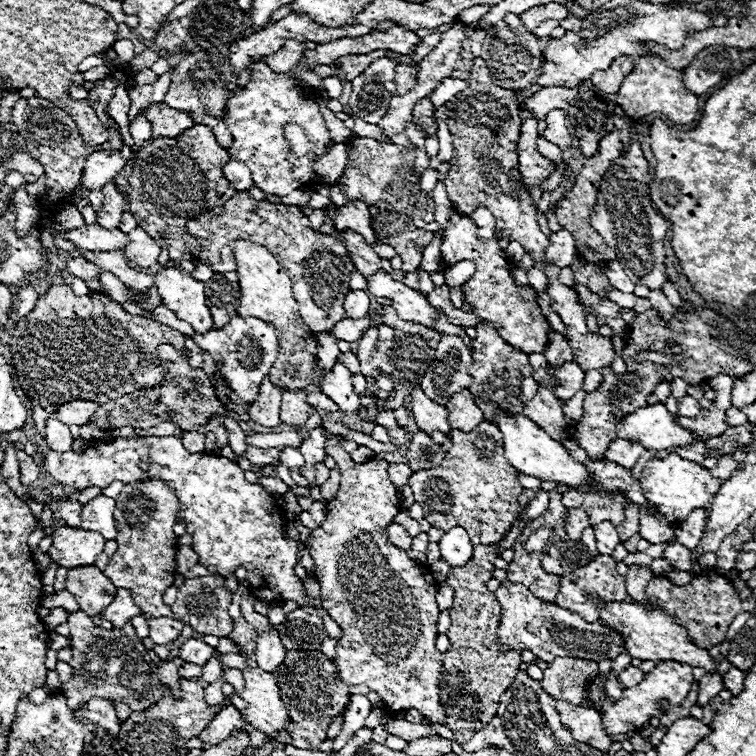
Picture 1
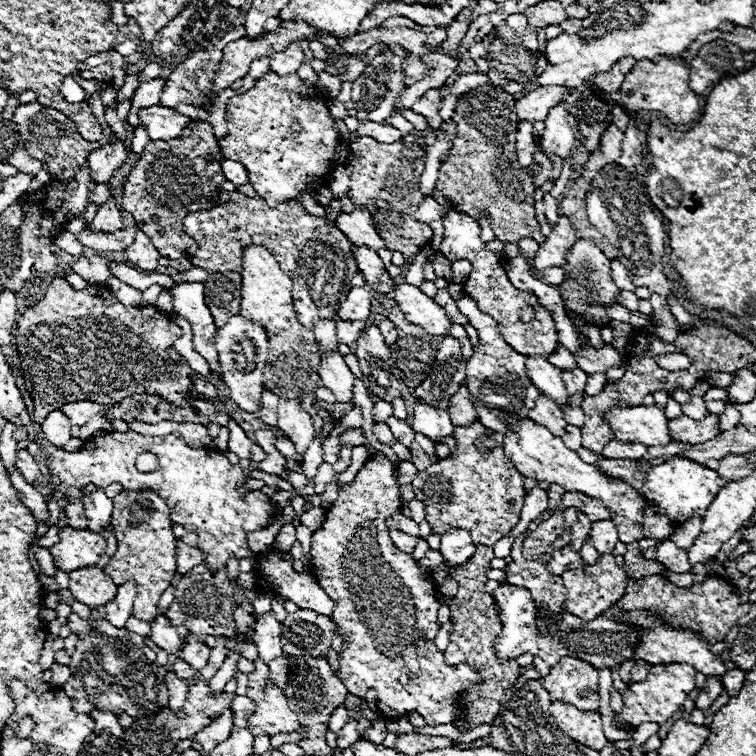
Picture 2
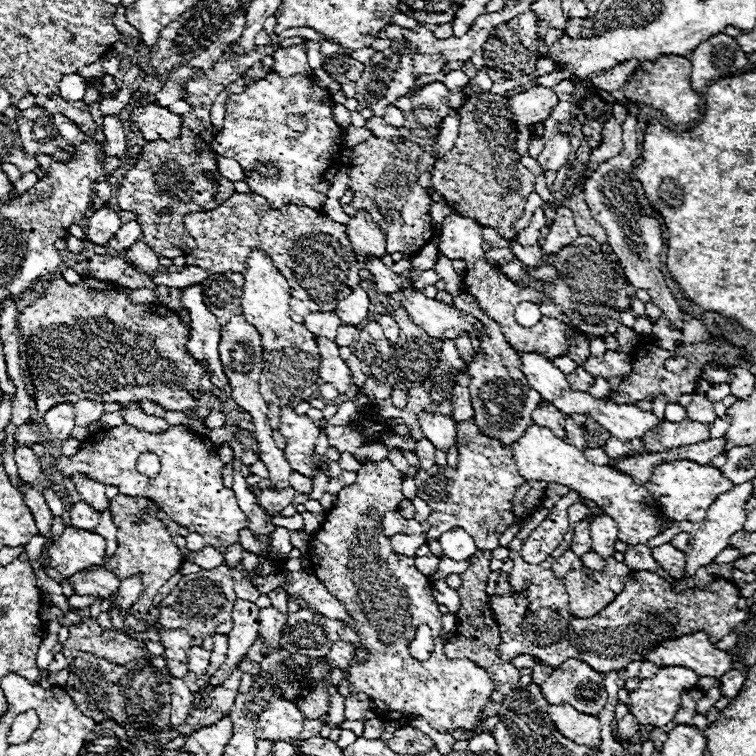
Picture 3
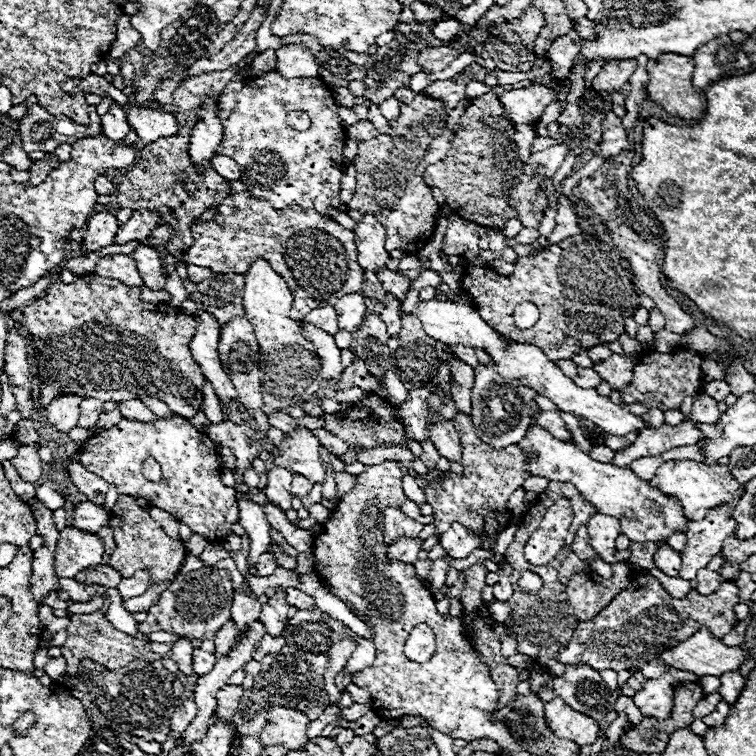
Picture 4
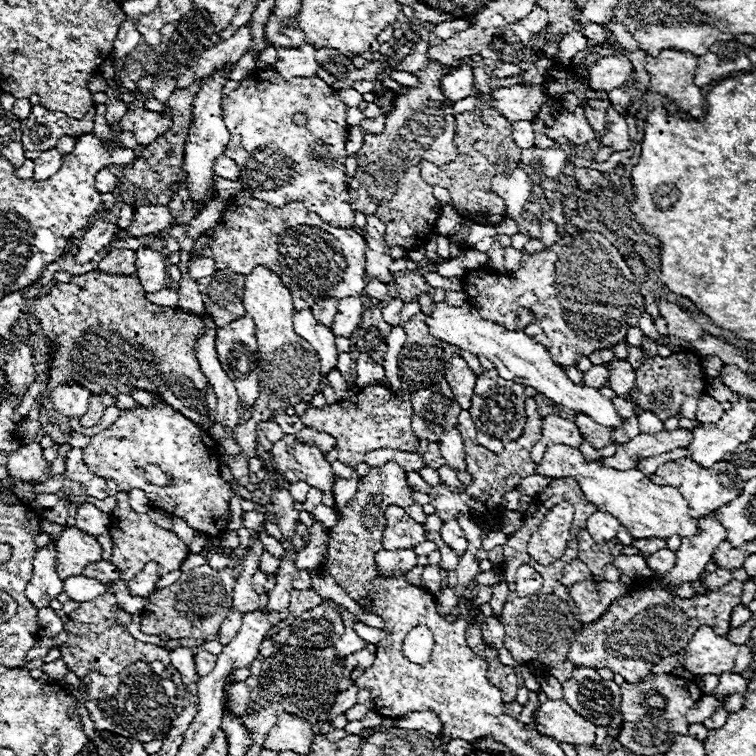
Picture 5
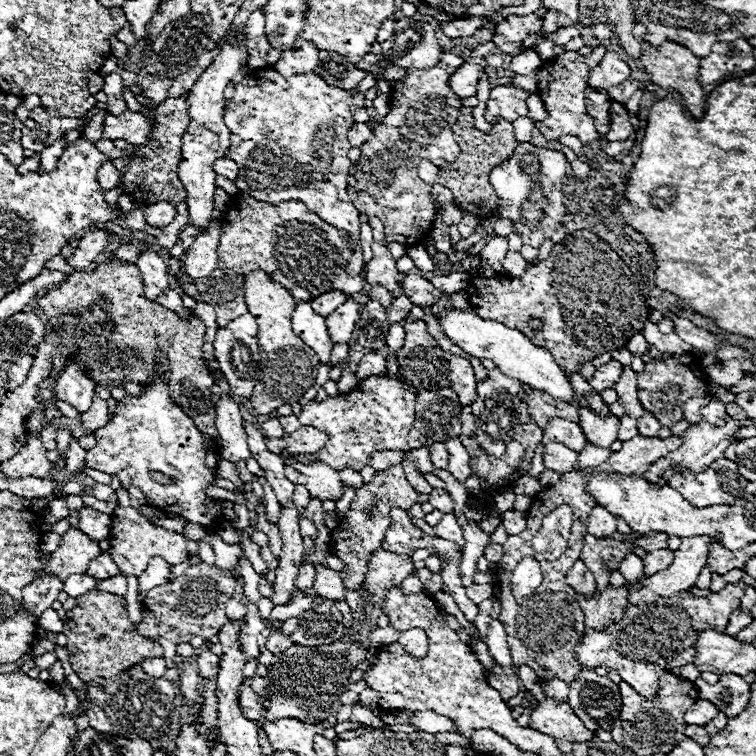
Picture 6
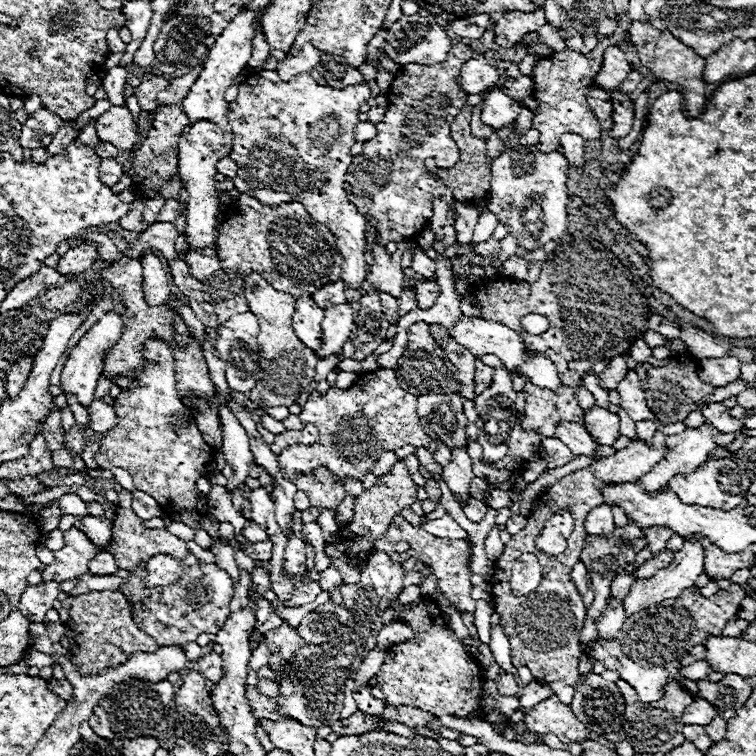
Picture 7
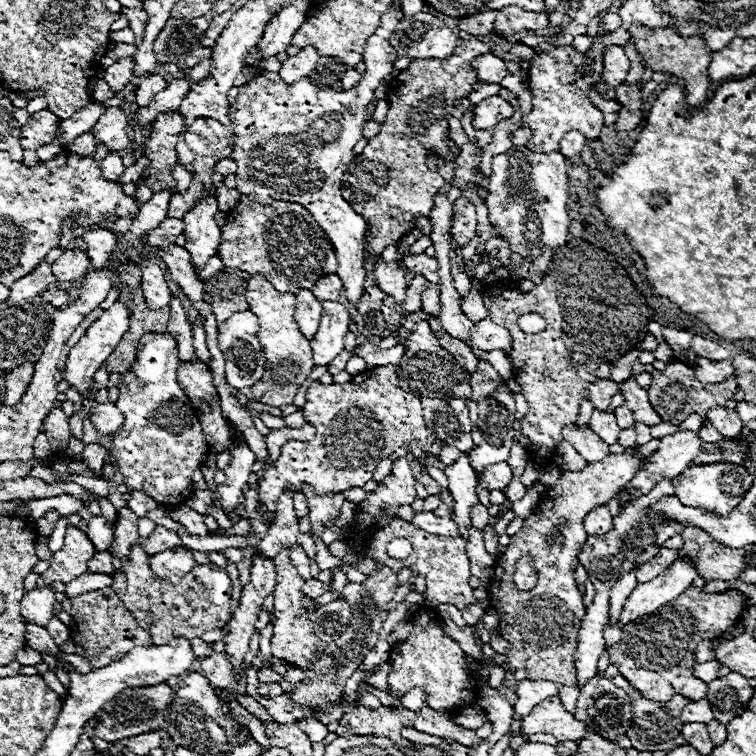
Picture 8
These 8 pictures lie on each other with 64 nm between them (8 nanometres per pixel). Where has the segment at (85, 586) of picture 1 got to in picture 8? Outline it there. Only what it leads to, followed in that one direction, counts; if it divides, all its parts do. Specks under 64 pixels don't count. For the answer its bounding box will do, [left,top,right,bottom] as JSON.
[88,550,114,574]

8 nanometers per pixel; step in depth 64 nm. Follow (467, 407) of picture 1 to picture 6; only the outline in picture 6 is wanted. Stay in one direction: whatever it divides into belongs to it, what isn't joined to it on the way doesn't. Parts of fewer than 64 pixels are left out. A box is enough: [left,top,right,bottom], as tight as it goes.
[430,324,476,406]

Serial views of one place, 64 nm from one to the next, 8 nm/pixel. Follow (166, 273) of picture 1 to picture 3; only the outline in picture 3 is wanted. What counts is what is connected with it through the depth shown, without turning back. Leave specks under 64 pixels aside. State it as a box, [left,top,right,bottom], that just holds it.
[180,284,230,390]

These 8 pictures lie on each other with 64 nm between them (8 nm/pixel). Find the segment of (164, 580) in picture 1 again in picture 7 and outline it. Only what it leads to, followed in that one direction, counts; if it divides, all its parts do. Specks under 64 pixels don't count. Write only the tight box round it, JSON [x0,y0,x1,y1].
[106,490,188,572]

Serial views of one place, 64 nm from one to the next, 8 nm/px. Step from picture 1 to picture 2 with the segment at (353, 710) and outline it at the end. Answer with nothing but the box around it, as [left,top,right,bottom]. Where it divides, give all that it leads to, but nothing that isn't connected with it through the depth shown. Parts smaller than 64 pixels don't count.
[336,716,361,750]

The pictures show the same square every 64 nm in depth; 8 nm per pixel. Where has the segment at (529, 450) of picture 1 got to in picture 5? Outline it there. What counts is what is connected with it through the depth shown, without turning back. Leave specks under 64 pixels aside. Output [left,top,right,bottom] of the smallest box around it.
[536,444,698,540]

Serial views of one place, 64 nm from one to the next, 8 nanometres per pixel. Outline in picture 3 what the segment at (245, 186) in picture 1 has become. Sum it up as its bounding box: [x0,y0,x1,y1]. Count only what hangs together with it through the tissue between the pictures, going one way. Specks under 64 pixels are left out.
[218,156,244,182]

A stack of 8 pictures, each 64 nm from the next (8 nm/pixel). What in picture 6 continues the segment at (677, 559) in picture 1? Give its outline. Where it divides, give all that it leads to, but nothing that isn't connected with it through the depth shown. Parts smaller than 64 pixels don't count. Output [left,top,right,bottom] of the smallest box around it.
[644,548,674,576]

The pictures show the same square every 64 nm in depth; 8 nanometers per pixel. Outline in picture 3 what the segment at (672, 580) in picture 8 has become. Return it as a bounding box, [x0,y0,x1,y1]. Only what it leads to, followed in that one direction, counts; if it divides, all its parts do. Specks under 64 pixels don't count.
[664,480,752,576]

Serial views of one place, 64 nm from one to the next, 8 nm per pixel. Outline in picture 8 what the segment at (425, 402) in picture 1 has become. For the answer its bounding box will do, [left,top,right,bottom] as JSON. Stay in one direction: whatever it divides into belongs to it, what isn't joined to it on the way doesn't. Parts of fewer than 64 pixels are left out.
[444,454,478,540]

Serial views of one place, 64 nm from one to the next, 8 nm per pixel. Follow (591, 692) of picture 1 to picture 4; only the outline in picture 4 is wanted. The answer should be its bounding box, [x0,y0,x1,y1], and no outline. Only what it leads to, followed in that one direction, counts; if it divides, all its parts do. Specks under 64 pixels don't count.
[634,668,698,720]

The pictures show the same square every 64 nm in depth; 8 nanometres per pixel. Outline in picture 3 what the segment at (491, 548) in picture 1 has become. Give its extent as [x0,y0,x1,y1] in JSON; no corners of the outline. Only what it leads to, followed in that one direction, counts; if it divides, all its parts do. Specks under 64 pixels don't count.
[444,550,520,718]

